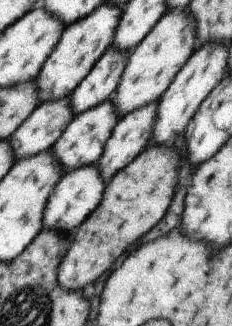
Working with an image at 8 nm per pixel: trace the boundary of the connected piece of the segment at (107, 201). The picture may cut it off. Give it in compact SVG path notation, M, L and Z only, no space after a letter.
M149 144L105 183L99 204L70 237L69 248L56 275L61 288L77 292L85 284L95 282L119 256L123 256L163 218L175 194L179 168L179 156L173 147Z

